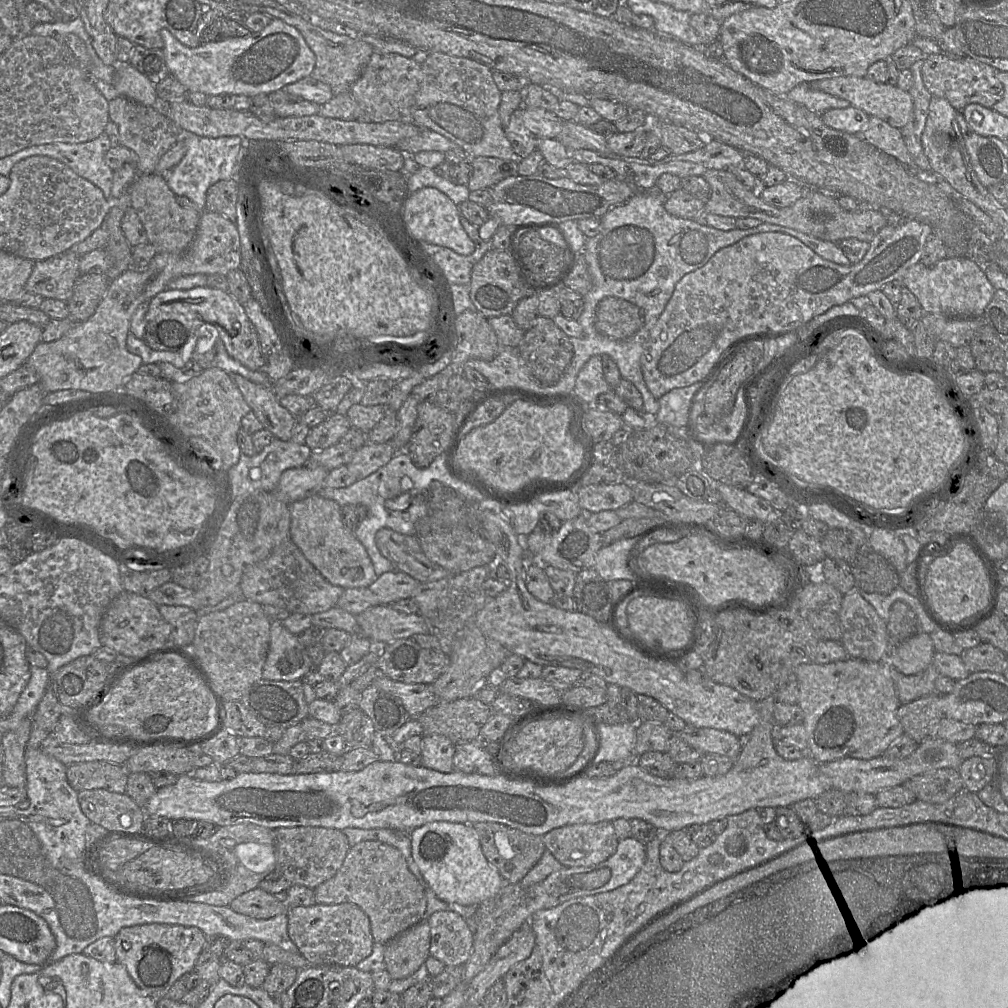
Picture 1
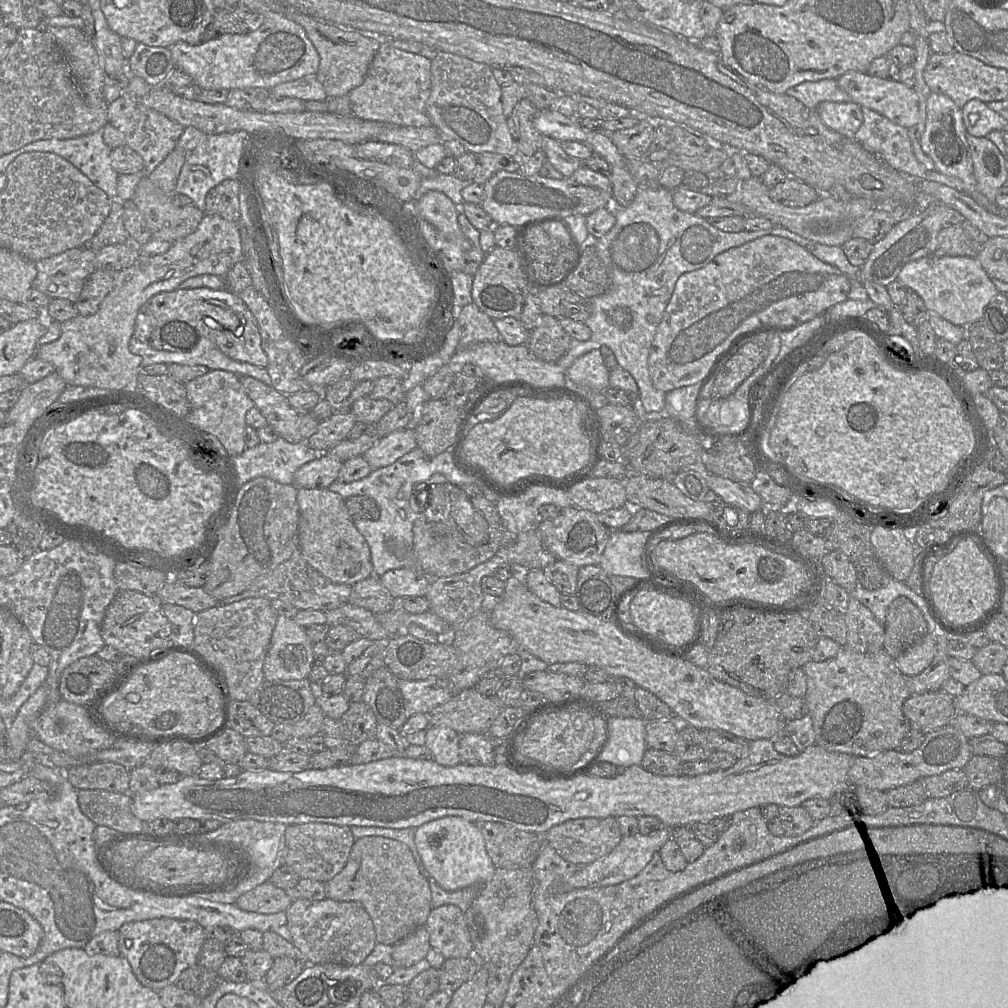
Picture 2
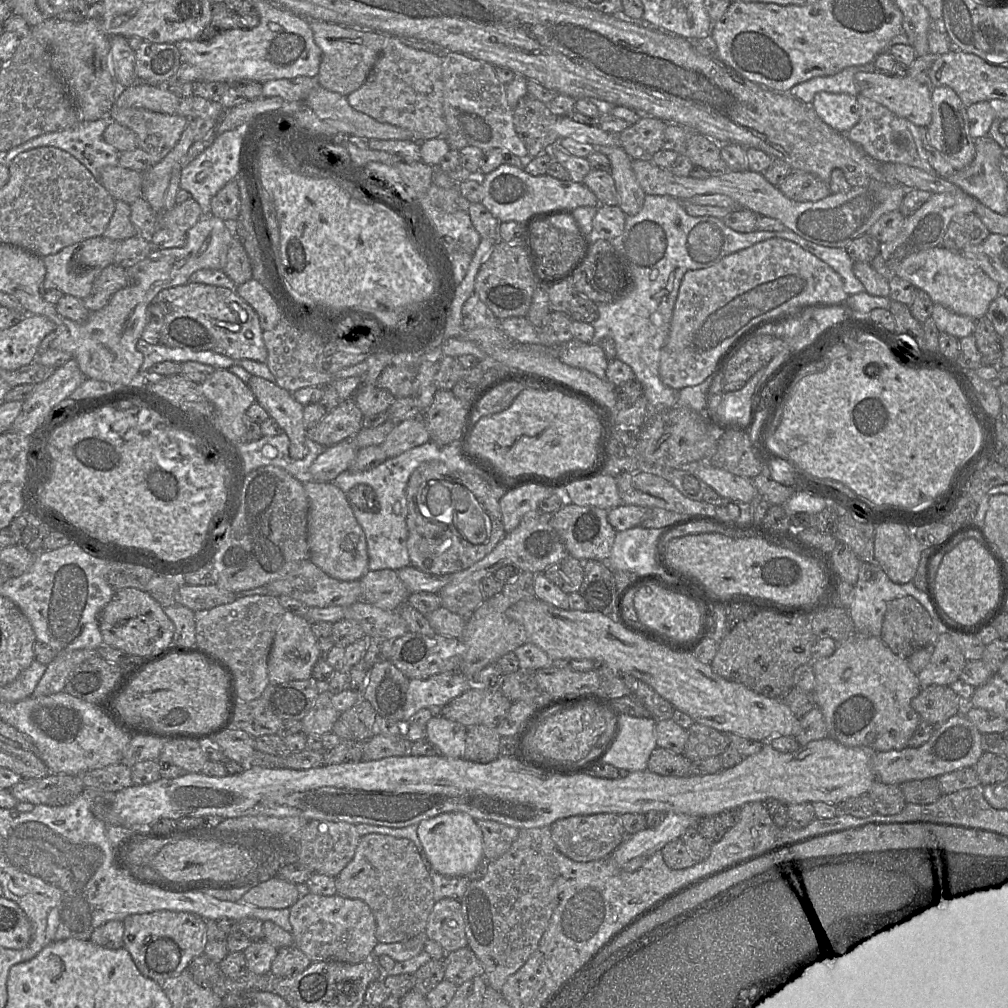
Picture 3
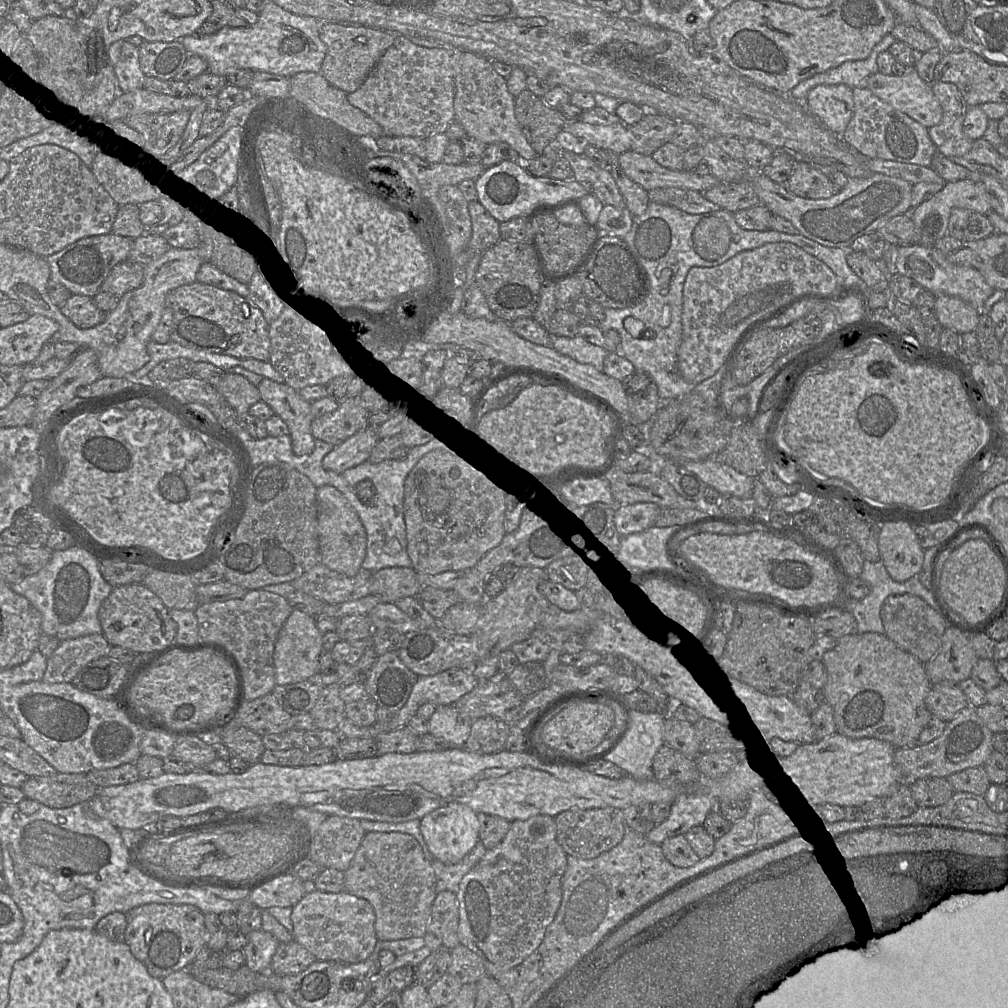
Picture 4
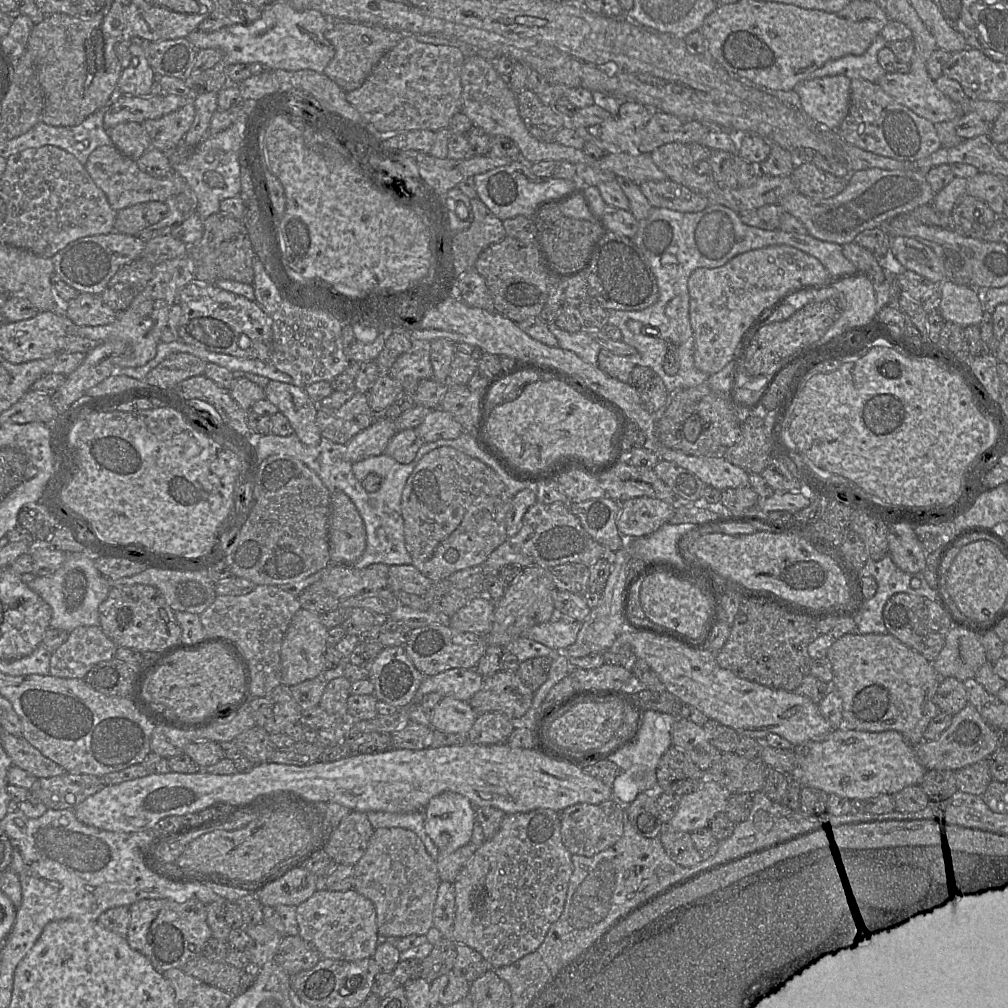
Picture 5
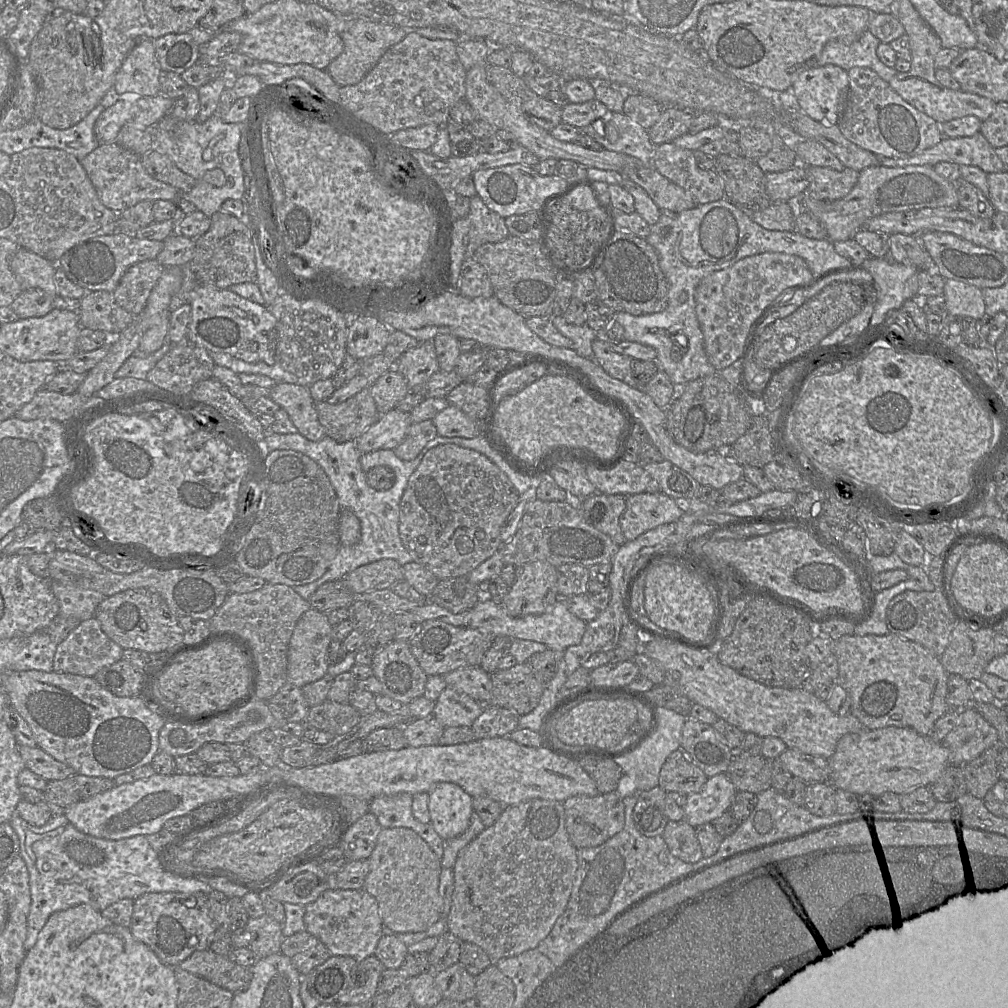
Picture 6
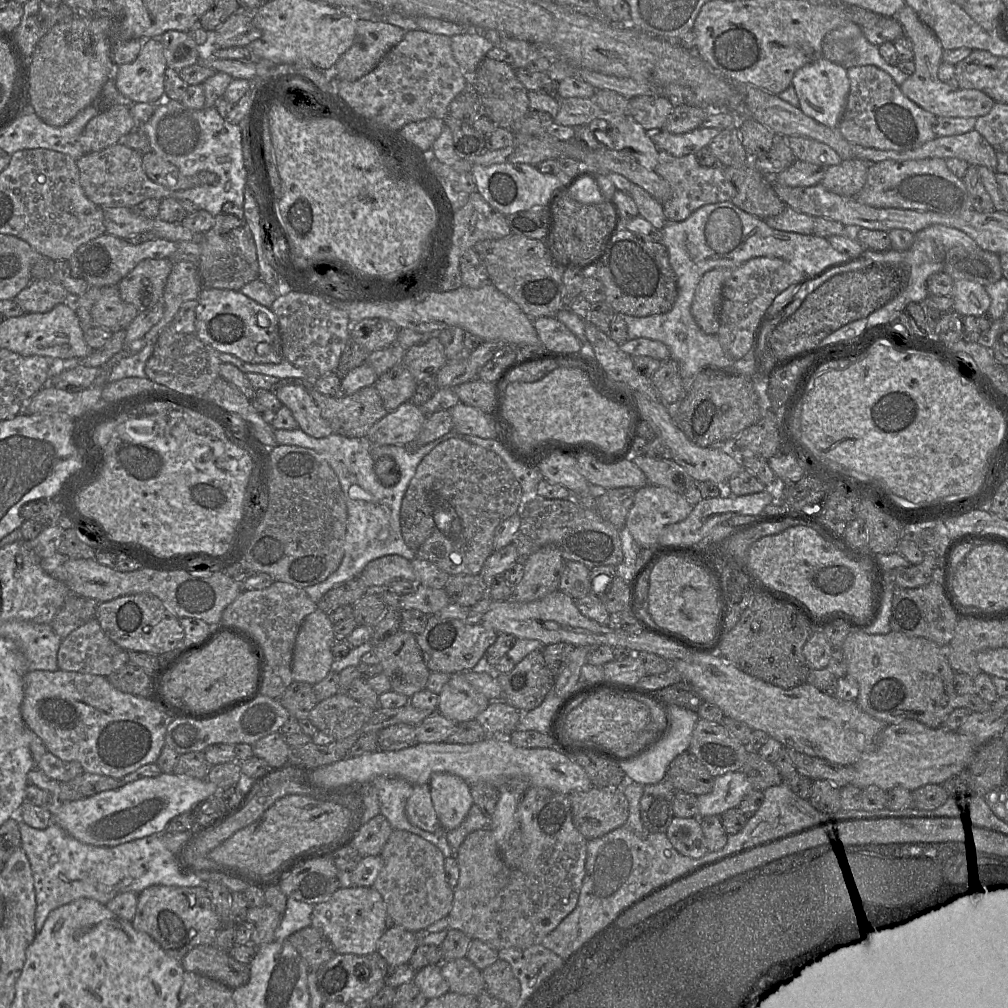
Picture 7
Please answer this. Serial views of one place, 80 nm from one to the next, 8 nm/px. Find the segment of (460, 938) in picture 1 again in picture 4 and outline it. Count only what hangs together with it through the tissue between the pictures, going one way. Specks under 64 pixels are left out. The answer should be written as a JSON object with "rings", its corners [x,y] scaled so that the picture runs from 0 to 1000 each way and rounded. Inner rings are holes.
{"rings":[[[436,885],[429,898],[424,926],[431,927],[438,934],[438,938],[448,942],[456,937],[454,930],[455,897],[452,887]]]}

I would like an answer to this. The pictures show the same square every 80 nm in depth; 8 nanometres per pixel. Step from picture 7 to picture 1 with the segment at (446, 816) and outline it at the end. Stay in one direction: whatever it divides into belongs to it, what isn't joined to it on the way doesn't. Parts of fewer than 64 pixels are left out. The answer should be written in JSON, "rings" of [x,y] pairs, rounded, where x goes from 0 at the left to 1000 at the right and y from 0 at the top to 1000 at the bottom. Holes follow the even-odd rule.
{"rings":[[[431,814],[406,825],[409,850],[434,890],[459,899],[477,898],[492,893],[501,874],[479,847],[468,818]]]}

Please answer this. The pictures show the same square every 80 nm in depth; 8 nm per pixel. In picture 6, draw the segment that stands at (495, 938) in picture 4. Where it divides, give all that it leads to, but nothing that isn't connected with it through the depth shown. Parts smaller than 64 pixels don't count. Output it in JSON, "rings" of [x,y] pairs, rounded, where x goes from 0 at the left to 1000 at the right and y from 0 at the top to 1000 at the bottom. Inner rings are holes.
{"rings":[[[529,793],[500,800],[492,816],[454,847],[449,861],[451,881],[444,924],[457,934],[478,940],[489,954],[532,940],[563,900],[573,860],[572,844],[561,821],[559,796]]]}

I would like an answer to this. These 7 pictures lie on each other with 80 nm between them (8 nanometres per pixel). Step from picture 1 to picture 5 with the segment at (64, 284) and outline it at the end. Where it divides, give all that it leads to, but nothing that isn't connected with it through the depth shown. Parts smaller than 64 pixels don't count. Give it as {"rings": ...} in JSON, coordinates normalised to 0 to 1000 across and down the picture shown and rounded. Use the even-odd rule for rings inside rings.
{"rings":[[[112,229],[108,232],[79,236],[57,250],[50,257],[54,263],[54,272],[67,283],[79,291],[100,293],[109,277],[122,263],[140,255],[144,242],[145,240],[138,234]]]}

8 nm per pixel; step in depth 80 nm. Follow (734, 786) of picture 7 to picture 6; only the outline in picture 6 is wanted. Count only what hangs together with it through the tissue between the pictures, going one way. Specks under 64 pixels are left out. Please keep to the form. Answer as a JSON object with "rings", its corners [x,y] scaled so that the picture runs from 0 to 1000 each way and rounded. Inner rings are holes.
{"rings":[[[720,767],[702,771],[693,786],[681,789],[679,814],[688,821],[706,816],[723,804],[730,786]]]}

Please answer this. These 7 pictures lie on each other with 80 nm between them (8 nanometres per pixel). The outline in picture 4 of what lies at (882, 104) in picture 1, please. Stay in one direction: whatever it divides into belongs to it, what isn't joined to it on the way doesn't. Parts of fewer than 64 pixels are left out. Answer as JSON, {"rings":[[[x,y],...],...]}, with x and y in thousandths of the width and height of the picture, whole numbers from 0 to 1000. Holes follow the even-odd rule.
{"rings":[[[907,66],[902,67],[902,72],[895,75],[865,73],[860,77],[859,86],[889,109],[923,127],[934,120],[935,106],[924,83],[915,79]]]}

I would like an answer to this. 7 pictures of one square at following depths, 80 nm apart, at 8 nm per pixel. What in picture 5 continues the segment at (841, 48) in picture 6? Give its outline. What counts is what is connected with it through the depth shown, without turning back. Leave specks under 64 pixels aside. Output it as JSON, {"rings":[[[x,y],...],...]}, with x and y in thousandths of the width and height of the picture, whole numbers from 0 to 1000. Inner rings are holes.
{"rings":[[[871,35],[855,55],[839,55],[820,61],[814,67],[807,70],[801,78],[838,74],[842,78],[857,78],[869,82],[879,73],[871,62],[870,55],[880,45],[880,41]]]}

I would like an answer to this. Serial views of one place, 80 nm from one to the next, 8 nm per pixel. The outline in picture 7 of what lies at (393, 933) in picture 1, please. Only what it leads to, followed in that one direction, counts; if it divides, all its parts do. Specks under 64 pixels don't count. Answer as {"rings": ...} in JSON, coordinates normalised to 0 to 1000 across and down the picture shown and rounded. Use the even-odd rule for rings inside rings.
{"rings":[[[390,823],[377,849],[380,860],[370,880],[378,887],[389,917],[412,926],[444,909],[450,882],[443,875],[441,851],[433,839],[406,824]]]}

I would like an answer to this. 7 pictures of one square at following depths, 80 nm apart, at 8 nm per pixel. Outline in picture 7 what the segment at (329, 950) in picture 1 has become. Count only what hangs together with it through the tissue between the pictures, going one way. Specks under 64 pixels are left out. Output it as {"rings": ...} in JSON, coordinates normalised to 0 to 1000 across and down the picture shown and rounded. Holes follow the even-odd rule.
{"rings":[[[369,879],[337,880],[323,894],[312,898],[309,918],[321,927],[333,946],[364,947],[373,944],[375,933],[390,917],[378,887]]]}

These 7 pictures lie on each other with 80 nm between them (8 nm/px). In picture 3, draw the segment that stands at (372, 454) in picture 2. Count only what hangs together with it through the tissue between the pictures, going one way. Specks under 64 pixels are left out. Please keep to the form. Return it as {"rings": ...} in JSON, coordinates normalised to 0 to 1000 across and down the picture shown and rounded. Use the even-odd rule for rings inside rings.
{"rings":[[[413,414],[393,421],[377,442],[384,454],[390,454],[426,438],[427,433],[419,414]]]}

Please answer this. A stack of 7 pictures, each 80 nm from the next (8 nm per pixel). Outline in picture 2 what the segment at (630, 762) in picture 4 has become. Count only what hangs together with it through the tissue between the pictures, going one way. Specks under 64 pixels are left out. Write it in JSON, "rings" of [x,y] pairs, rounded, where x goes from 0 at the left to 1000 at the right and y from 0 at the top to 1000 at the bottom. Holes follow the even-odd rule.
{"rings":[[[606,711],[601,714],[601,735],[592,756],[603,756],[617,762],[636,760],[643,743],[640,735],[641,716],[638,712]]]}

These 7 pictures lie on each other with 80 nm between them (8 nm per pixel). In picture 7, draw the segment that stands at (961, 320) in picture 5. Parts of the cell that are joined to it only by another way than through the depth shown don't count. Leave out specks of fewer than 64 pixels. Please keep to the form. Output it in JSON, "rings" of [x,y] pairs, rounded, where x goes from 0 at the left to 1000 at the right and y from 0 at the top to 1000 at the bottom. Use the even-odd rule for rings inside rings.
{"rings":[[[956,277],[946,279],[944,296],[945,309],[955,314],[972,314],[980,309],[983,302],[977,284]]]}

